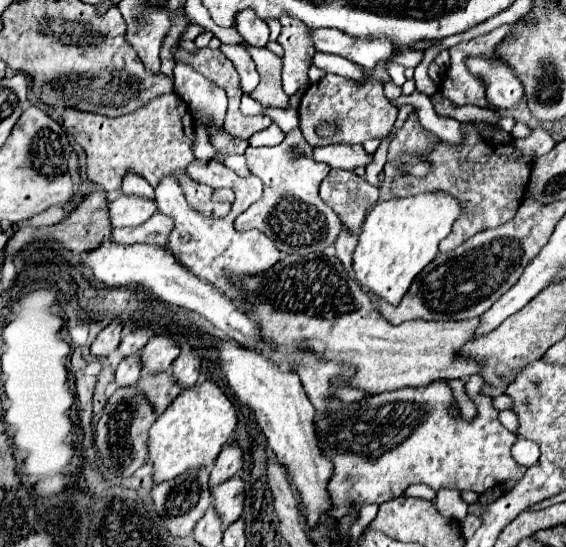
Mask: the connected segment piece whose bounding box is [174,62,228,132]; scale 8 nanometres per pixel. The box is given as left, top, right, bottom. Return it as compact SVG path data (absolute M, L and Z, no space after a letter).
M176 62L174 66L174 88L176 94L198 112L198 120L202 120L202 126L208 132L208 120L212 120L218 128L224 126L224 112L228 106L228 98L224 96L222 88L216 88L210 80L206 80L202 74L192 70L184 62Z

